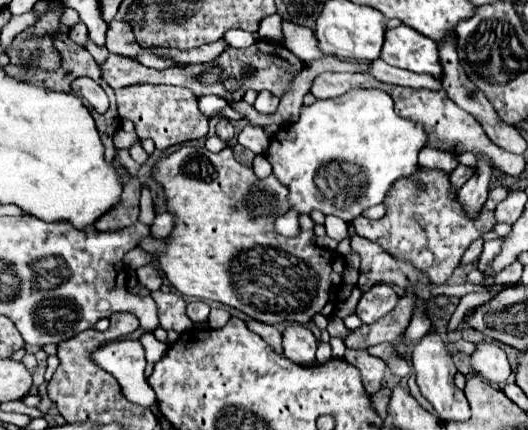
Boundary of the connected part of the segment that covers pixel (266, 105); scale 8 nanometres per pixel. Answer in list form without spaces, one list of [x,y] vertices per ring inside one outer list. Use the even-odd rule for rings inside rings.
[[[263,90],[263,92],[259,92],[257,94],[257,100],[255,100],[255,110],[257,112],[263,112],[263,114],[271,114],[271,112],[275,112],[277,110],[277,106],[279,106],[279,98],[277,96],[271,96],[271,92],[267,92],[267,90]]]

